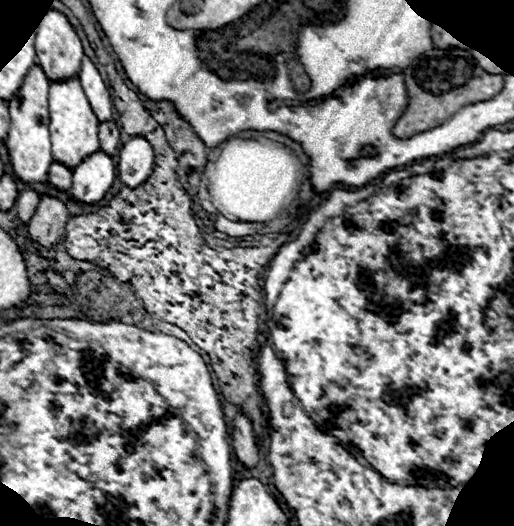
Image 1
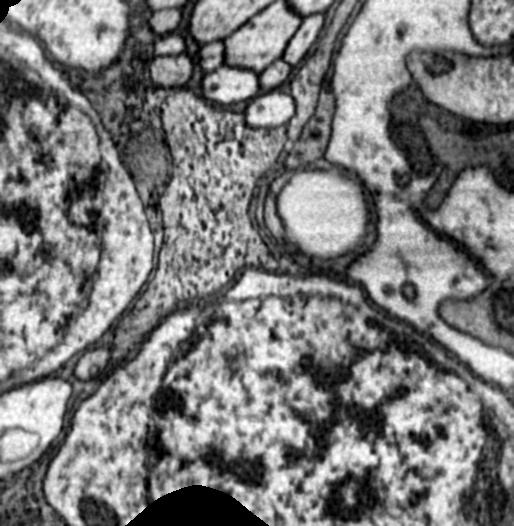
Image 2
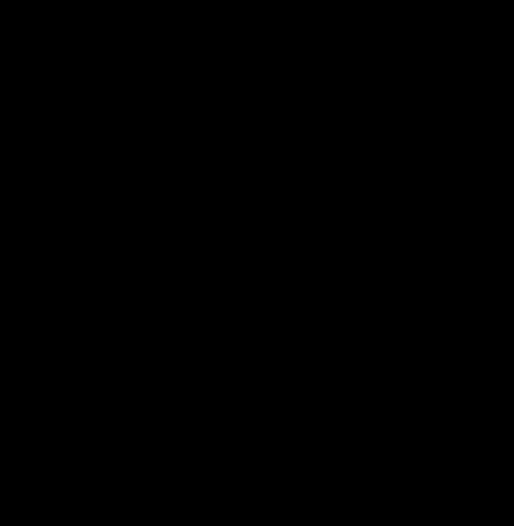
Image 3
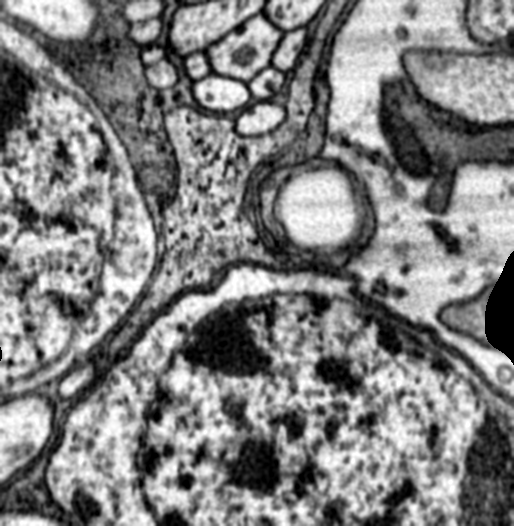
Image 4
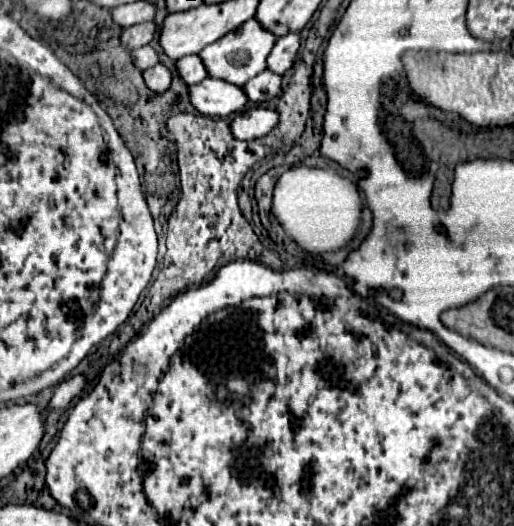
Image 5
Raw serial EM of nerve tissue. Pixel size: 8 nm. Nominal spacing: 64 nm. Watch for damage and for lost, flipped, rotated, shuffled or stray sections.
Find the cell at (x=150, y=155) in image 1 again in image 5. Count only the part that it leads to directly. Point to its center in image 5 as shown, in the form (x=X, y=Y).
(x=256, y=123)

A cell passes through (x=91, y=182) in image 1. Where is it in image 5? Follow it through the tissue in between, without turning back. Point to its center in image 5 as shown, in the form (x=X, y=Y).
(x=213, y=98)

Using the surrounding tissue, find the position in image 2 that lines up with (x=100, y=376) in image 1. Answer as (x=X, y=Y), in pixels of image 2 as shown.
(x=76, y=195)

